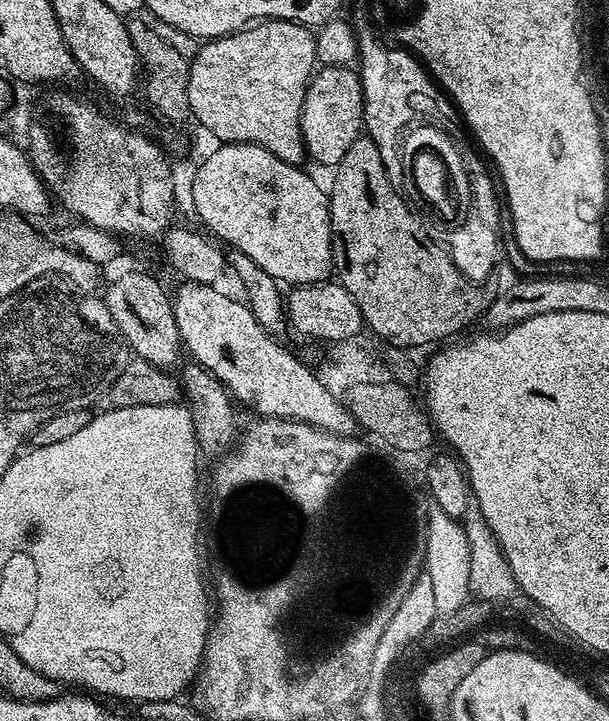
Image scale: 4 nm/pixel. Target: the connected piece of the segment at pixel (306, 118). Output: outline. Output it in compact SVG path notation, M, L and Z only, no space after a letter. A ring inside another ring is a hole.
M321 67L308 82L306 98L302 102L300 133L304 139L304 150L320 164L334 166L342 162L342 154L350 150L350 145L362 135L364 127L364 91L360 85L359 71L351 67Z

